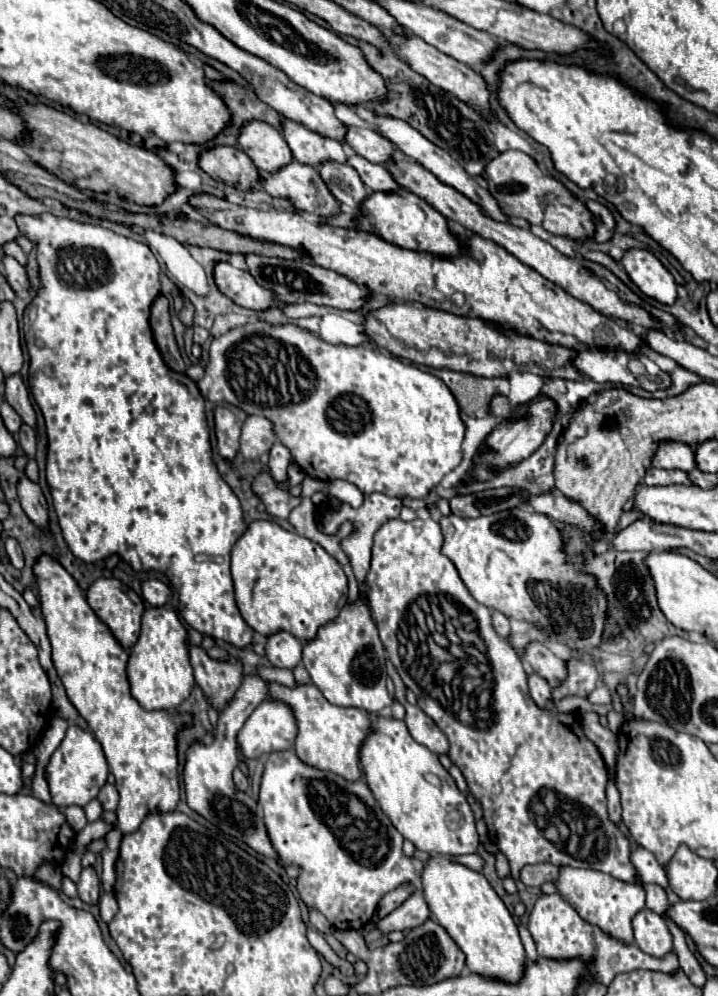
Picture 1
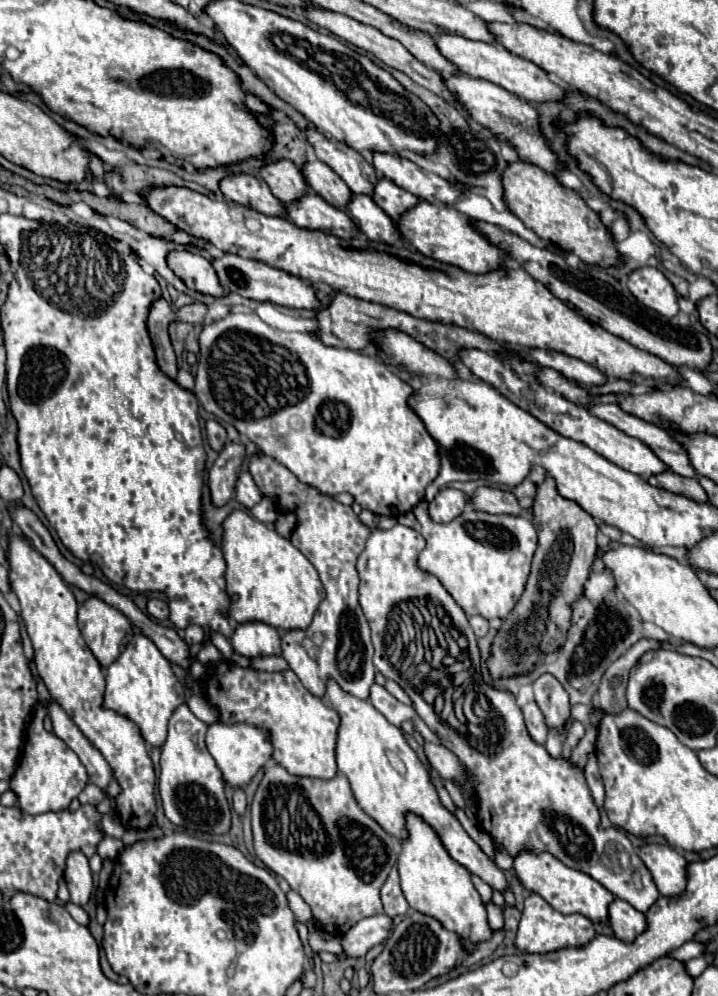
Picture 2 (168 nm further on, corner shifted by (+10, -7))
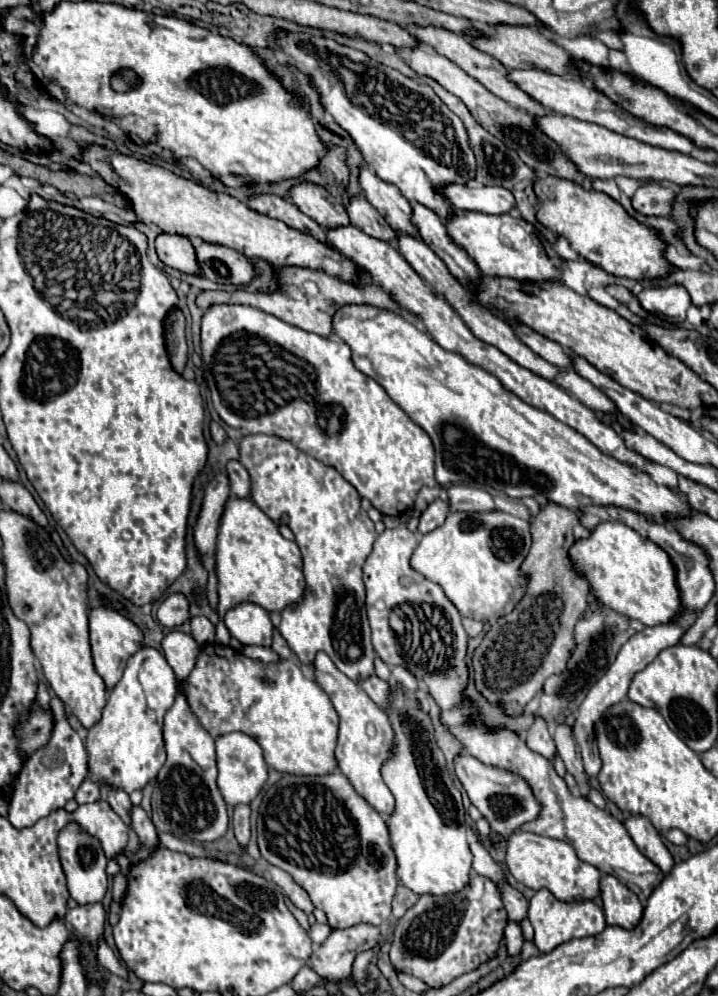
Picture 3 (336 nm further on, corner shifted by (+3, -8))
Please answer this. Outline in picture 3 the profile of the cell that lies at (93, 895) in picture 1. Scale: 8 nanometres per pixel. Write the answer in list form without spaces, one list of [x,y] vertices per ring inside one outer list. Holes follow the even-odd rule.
[[[71,823],[71,827],[65,827],[59,833],[59,857],[61,857],[61,865],[67,877],[67,887],[69,887],[69,895],[79,903],[79,905],[89,905],[89,903],[97,903],[105,897],[107,891],[107,873],[105,873],[105,865],[107,865],[107,857],[103,855],[103,849],[99,847],[99,841],[91,835],[87,835],[85,831],[79,831],[79,827],[75,827],[75,823]]]

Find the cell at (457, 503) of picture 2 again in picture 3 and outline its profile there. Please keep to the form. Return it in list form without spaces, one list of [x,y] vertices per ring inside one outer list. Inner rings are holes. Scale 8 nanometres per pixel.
[[[443,497],[435,499],[435,501],[423,511],[423,515],[421,515],[421,519],[419,519],[419,533],[427,533],[427,531],[433,531],[435,527],[443,525],[445,519],[447,519],[447,515],[449,515],[449,501],[443,499]]]

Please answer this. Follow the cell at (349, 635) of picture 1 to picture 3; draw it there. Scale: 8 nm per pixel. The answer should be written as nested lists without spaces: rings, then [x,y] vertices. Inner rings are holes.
[[[247,435],[241,443],[241,459],[245,469],[251,475],[251,495],[255,505],[277,525],[287,525],[295,533],[295,543],[303,555],[303,573],[307,581],[307,593],[303,603],[293,609],[281,611],[281,625],[279,633],[285,637],[291,651],[299,657],[299,661],[307,667],[313,667],[315,655],[319,651],[327,653],[331,661],[337,665],[341,673],[345,673],[353,681],[363,681],[375,675],[373,659],[375,649],[371,643],[371,627],[367,621],[365,611],[365,585],[363,585],[363,565],[373,549],[373,541],[377,537],[373,521],[367,513],[359,507],[359,493],[333,469],[317,459],[309,457],[307,453],[299,451],[293,443],[283,441],[271,435]],[[307,467],[307,491],[281,491],[295,487],[295,477],[301,477]]]

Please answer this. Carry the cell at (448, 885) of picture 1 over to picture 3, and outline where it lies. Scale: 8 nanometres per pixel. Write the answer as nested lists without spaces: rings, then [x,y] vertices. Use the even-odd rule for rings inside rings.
[[[391,683],[391,689],[395,691],[395,703],[391,703],[391,711],[387,711],[387,715],[395,729],[395,757],[383,763],[381,773],[395,797],[395,811],[389,817],[389,835],[397,855],[397,875],[401,883],[415,895],[453,895],[457,891],[463,891],[469,885],[471,877],[473,855],[467,845],[467,811],[461,803],[461,797],[451,795],[451,791],[445,787],[435,765],[437,761],[433,749],[437,749],[437,745],[433,737],[431,717],[421,709],[413,693],[405,695],[395,683]]]

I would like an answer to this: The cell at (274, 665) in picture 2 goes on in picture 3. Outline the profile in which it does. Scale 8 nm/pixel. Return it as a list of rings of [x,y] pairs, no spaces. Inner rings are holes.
[[[275,629],[275,635],[273,635],[273,651],[281,657],[281,659],[291,659],[293,657],[293,653],[291,653],[291,649],[287,647],[287,641],[281,637],[281,633]]]

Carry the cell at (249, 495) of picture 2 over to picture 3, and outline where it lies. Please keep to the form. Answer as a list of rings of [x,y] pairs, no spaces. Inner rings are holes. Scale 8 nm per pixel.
[[[229,461],[227,475],[229,475],[231,493],[239,499],[249,499],[251,497],[251,477],[249,477],[247,469],[239,461]]]

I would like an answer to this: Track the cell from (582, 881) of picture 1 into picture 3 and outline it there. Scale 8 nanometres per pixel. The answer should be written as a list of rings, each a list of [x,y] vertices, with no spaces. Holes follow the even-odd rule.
[[[517,831],[507,839],[507,867],[525,887],[533,891],[549,889],[559,901],[593,901],[601,895],[601,873],[589,863],[583,863],[575,855],[575,849],[565,841]]]

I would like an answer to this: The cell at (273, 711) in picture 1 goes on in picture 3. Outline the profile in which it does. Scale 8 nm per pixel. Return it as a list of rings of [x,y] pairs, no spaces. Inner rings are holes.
[[[245,733],[219,735],[219,737],[215,737],[215,745],[219,749],[219,755],[217,755],[217,767],[219,767],[217,785],[219,785],[223,799],[227,801],[227,805],[251,803],[267,781],[267,761],[263,757],[261,745]]]

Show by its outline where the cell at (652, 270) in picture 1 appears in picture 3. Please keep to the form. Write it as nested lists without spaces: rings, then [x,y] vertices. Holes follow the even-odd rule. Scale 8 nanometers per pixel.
[[[683,285],[647,287],[637,297],[649,313],[671,317],[673,323],[683,321],[687,309],[691,307],[691,297]]]

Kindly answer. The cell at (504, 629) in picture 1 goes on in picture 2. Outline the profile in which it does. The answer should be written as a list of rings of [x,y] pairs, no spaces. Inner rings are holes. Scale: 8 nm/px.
[[[472,616],[472,618],[468,618],[468,622],[470,622],[470,626],[472,626],[472,630],[474,630],[474,634],[480,638],[480,636],[486,636],[486,632],[488,632],[488,620],[486,618],[480,618],[480,616]]]

